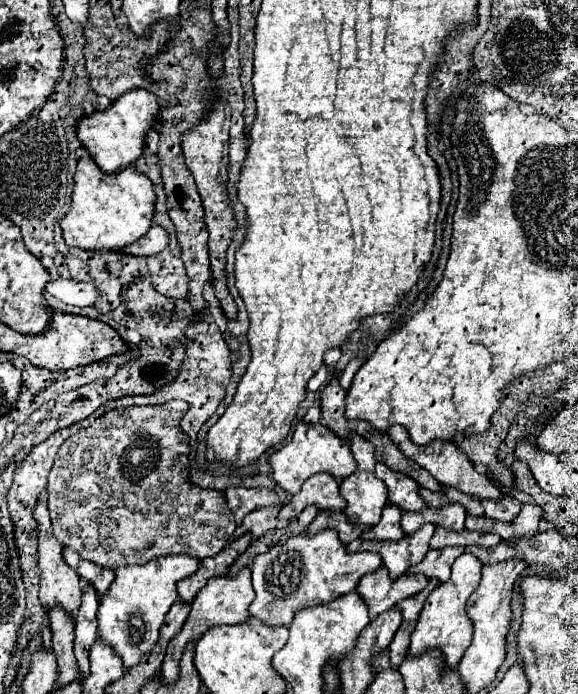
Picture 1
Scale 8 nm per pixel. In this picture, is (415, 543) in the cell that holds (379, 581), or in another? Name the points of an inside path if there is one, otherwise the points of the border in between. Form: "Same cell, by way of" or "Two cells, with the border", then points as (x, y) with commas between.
Two cells, with the border (383, 564), (385, 564), (385, 567), (387, 567), (389, 577), (392, 580), (395, 580), (397, 579), (397, 577), (406, 574)

